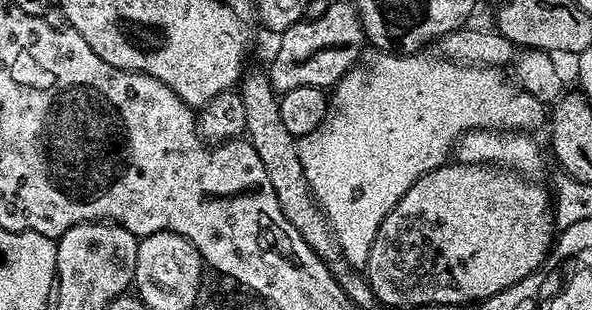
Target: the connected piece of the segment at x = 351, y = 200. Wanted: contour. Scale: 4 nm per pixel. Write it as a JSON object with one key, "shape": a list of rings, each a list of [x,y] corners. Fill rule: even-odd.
{"shape":[[[397,53],[370,54],[374,55],[368,56],[369,54],[367,54],[361,62],[346,72],[346,76],[340,82],[334,84],[332,94],[328,99],[326,119],[323,123],[312,133],[303,135],[297,140],[300,165],[303,166],[303,176],[307,178],[310,193],[314,195],[314,200],[318,202],[318,206],[322,208],[323,215],[329,219],[330,227],[334,231],[334,235],[337,237],[338,244],[342,250],[342,256],[355,269],[365,268],[368,257],[370,256],[372,241],[376,241],[376,233],[380,229],[384,217],[388,217],[388,213],[392,213],[392,209],[398,204],[400,197],[404,197],[404,193],[408,193],[408,189],[412,189],[412,185],[420,177],[424,177],[424,173],[434,171],[438,167],[446,166],[452,152],[455,150],[458,140],[466,132],[516,131],[519,133],[538,133],[538,130],[541,127],[543,130],[548,123],[548,111],[544,104],[536,97],[532,97],[527,91],[523,91],[521,87],[515,85],[509,78],[506,80],[499,68],[467,67],[461,63],[455,63],[441,57],[429,59],[426,53],[419,53],[417,55],[399,55]]]}

